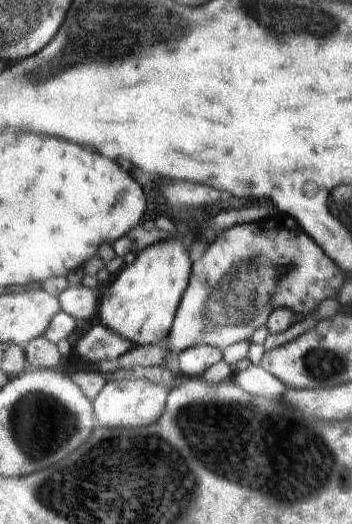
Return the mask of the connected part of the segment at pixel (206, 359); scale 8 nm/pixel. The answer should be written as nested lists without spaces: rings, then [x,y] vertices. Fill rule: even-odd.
[[[210,345],[195,346],[182,352],[180,366],[182,375],[192,378],[204,377],[206,371],[224,360],[223,350]]]

